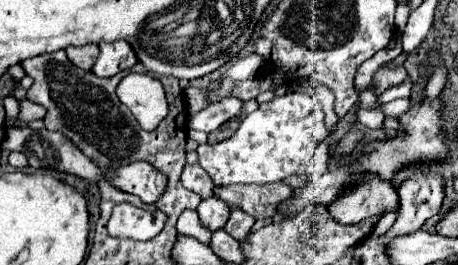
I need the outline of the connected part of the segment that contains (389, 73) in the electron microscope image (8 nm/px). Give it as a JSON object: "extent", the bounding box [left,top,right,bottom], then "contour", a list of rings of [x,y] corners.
{"extent":[371,62,407,106],"contour":[[[387,62],[385,66],[381,66],[381,68],[375,72],[373,80],[371,80],[373,94],[377,96],[375,106],[379,104],[379,96],[381,96],[385,90],[389,90],[391,86],[401,84],[401,82],[405,80],[405,76],[407,76],[407,72],[405,72],[403,66],[395,66],[395,64],[391,64],[391,62]]]}

